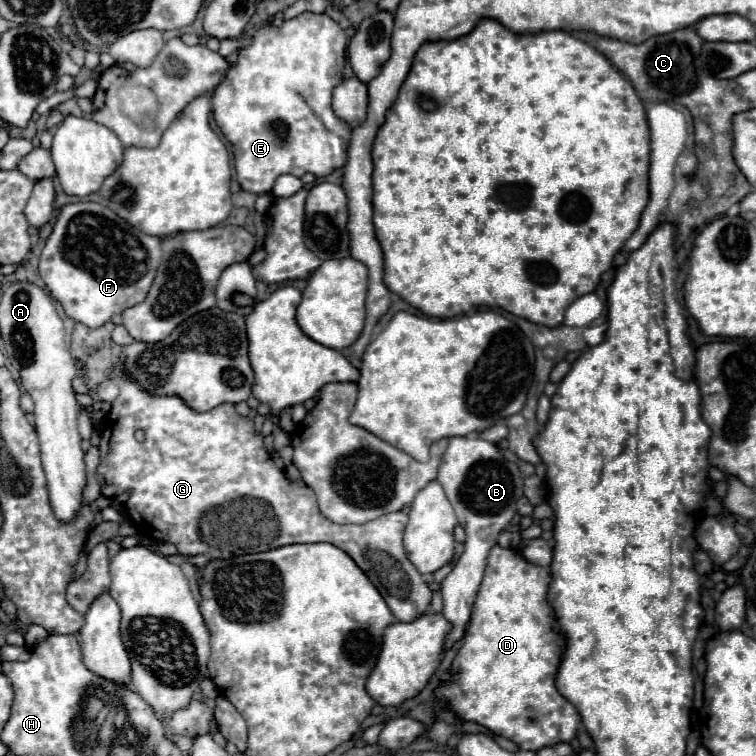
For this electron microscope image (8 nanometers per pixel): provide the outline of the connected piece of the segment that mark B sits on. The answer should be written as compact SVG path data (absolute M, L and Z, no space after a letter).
M455 436L449 438L449 448L441 458L437 482L443 486L449 502L455 508L459 524L467 532L461 558L457 560L451 574L447 574L447 578L441 582L441 596L445 604L443 616L451 624L451 632L445 642L445 652L449 652L453 644L463 638L465 626L471 618L473 602L485 572L485 558L497 544L501 530L509 526L513 514L517 512L517 500L523 496L523 478L519 468L505 460L495 444L481 438Z

